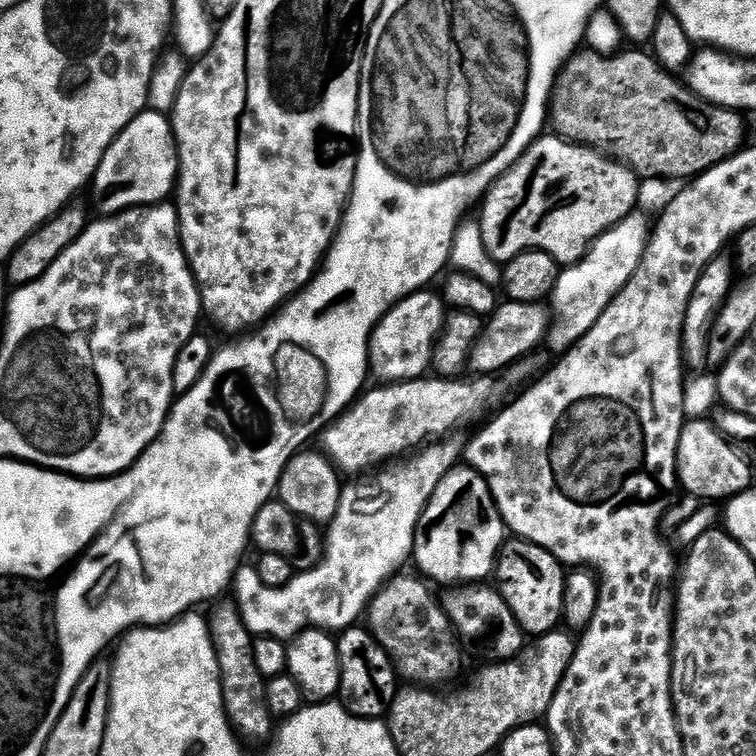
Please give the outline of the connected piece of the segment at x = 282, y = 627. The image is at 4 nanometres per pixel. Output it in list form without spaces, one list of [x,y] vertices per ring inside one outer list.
[[[456,438],[431,443],[419,453],[421,456],[417,460],[401,468],[392,468],[365,484],[345,487],[340,493],[338,514],[326,530],[328,542],[324,562],[302,574],[293,575],[286,586],[268,587],[258,578],[255,567],[241,567],[234,578],[234,592],[236,588],[236,604],[248,631],[254,636],[270,636],[286,642],[295,639],[309,626],[327,632],[341,632],[353,627],[380,589],[403,569],[401,567],[407,559],[411,559],[416,546],[416,527],[434,490],[438,490],[438,482],[442,482],[442,478],[461,463],[462,444],[452,439]]]

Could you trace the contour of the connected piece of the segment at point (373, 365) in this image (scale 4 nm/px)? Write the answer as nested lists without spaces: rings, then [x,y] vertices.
[[[432,290],[413,292],[399,300],[372,329],[368,346],[371,375],[377,376],[380,382],[421,379],[427,373],[424,371],[432,368],[432,356],[446,323],[444,308],[443,295],[436,293],[435,296]]]

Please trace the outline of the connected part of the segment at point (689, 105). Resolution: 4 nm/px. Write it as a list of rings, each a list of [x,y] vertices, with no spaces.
[[[580,50],[580,51],[577,51],[575,54],[569,56],[568,61],[565,62],[564,67],[560,69],[560,71],[557,75],[556,85],[554,85],[554,87],[552,87],[552,98],[550,101],[550,124],[551,124],[551,127],[553,124],[553,126],[557,128],[557,129],[553,128],[553,129],[555,129],[555,131],[557,133],[559,133],[559,135],[561,137],[563,137],[563,139],[570,140],[570,141],[572,141],[573,144],[583,144],[585,148],[596,149],[597,152],[615,160],[616,163],[618,163],[618,164],[623,164],[624,167],[631,170],[631,172],[635,172],[637,177],[644,179],[644,176],[645,176],[645,178],[648,180],[684,180],[684,181],[680,181],[680,182],[691,181],[693,178],[702,175],[706,169],[712,168],[714,165],[720,164],[724,160],[727,160],[728,157],[736,155],[737,152],[741,151],[741,149],[743,149],[745,147],[745,144],[746,144],[746,141],[744,141],[744,120],[745,120],[745,117],[743,115],[741,115],[741,113],[739,111],[736,111],[736,110],[733,110],[730,108],[717,108],[715,104],[709,104],[708,101],[700,99],[700,97],[697,96],[696,93],[693,92],[691,88],[685,86],[683,83],[681,83],[681,81],[680,81],[680,84],[681,84],[680,85],[679,82],[676,81],[679,79],[677,79],[677,77],[675,75],[673,75],[673,73],[665,70],[665,68],[663,68],[663,66],[661,66],[660,63],[658,61],[656,61],[655,56],[649,54],[647,51],[644,51],[644,50],[632,50],[632,51],[636,51],[636,52],[627,52],[627,50],[621,50],[615,54],[605,54],[603,52],[593,52],[591,50]]]

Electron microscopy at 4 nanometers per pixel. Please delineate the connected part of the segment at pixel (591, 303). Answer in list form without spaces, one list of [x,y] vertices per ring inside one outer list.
[[[633,212],[620,224],[616,224],[609,232],[601,234],[588,255],[578,263],[565,267],[556,279],[556,289],[550,297],[552,303],[560,311],[560,325],[553,327],[550,332],[550,344],[557,354],[563,354],[578,343],[589,330],[598,322],[598,318],[610,306],[610,302],[630,282],[634,270],[644,257],[644,251],[650,239],[650,220],[640,213]]]

